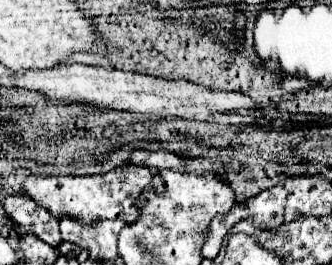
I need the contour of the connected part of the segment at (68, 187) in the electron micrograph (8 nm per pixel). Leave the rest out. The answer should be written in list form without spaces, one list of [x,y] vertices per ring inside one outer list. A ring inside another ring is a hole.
[[[125,165],[105,175],[93,177],[35,177],[31,175],[23,187],[25,193],[41,207],[49,209],[51,215],[71,217],[81,225],[97,225],[101,219],[121,219],[125,225],[131,225],[135,217],[139,217],[141,209],[135,205],[145,185],[151,183],[151,169],[141,165]]]

